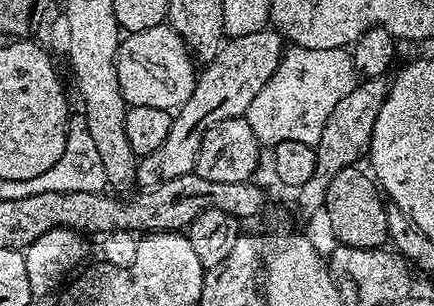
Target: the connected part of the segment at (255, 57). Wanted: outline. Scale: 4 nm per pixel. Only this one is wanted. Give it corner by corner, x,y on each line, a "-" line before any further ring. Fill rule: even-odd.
270,29
228,39
217,57
204,67
204,71
200,71
190,96
178,107
176,118
168,125
166,140
153,153
142,155
136,163
135,181
138,187
149,189
164,180
194,173
202,132
213,123
242,117
246,113
256,91
243,88
243,82
249,82
253,77
261,84
268,81
283,55
284,37

